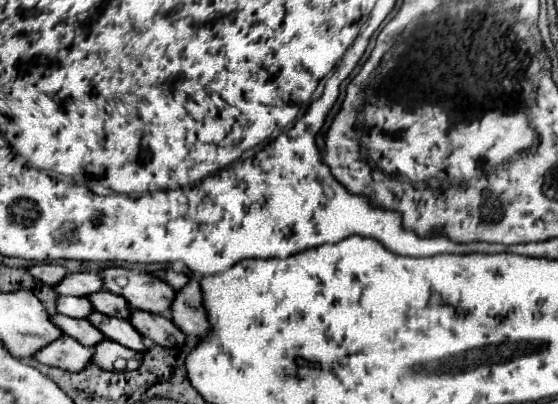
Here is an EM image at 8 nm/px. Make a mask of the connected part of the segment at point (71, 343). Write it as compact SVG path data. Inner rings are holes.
M60 336L58 340L50 342L48 346L40 348L34 354L34 358L40 364L56 366L56 368L70 370L70 372L84 368L90 362L90 356L92 356L92 348L86 348L68 336Z

